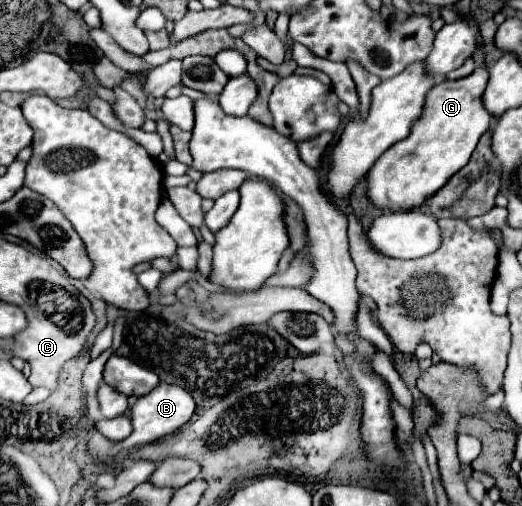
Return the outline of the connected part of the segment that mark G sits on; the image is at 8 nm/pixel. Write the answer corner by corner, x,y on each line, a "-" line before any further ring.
483,66
483,68
475,68
473,74
461,78
461,80
453,80
453,82
445,80
431,88
431,92
427,94
423,116
413,124
411,134
405,140
393,144
389,150
385,150
385,154
373,164
373,170
369,170
369,174
367,174
367,178
369,178
367,196
373,200
375,206
389,208
389,210
419,208
429,196
433,196
441,186
445,186
445,182
455,172
459,172
469,162
479,138
497,120
497,116
489,114
485,110
485,106
481,104
481,94
485,92
487,80
489,80
489,68

